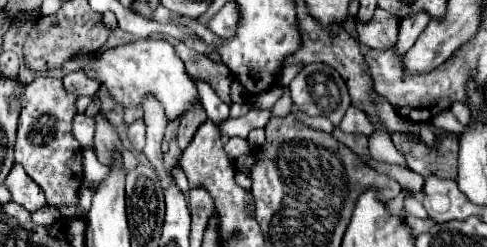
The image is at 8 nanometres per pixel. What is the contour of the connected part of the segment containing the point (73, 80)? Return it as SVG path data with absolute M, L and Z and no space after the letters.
M74 70L64 76L64 88L76 96L92 96L100 90L100 82L86 74L86 70Z

